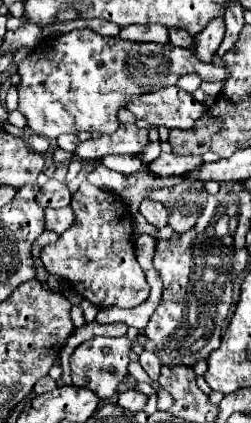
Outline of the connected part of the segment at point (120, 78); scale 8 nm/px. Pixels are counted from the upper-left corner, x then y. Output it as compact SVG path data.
M74 30L44 38L28 58L18 64L18 74L22 78L18 86L18 110L28 120L28 126L46 138L78 132L112 134L118 126L116 114L124 108L128 98L168 88L190 72L206 82L224 82L228 74L222 66L198 60L190 48L172 44L132 44L130 40L100 36L92 30Z

